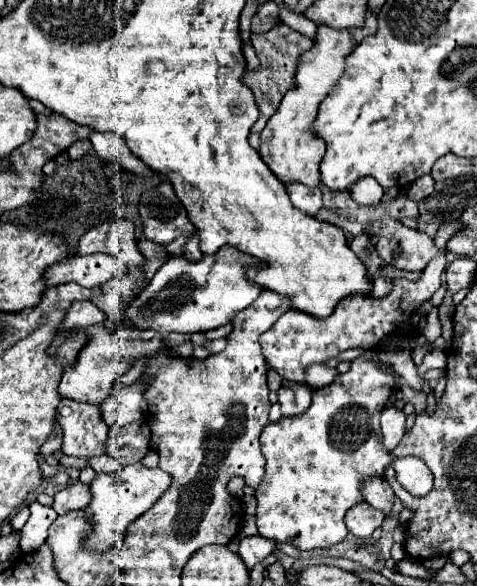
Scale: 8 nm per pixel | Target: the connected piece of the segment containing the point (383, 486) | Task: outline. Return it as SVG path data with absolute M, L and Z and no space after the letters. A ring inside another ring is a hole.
M383 477L367 479L367 483L363 483L361 491L363 491L363 499L365 499L371 507L381 509L381 511L385 511L385 513L391 511L395 493L391 491L391 485L389 485Z

